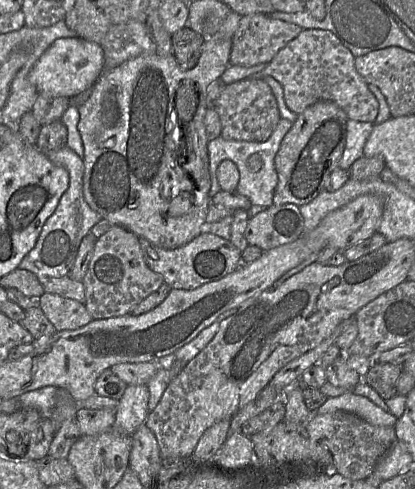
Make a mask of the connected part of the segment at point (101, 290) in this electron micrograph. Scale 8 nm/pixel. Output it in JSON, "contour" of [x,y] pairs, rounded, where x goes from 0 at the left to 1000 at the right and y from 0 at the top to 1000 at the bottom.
{"contour":[[[270,462],[231,491],[224,521],[198,573],[205,628],[227,654],[289,648],[376,597],[395,579],[393,566],[369,556],[349,536],[335,487],[292,462]]]}

